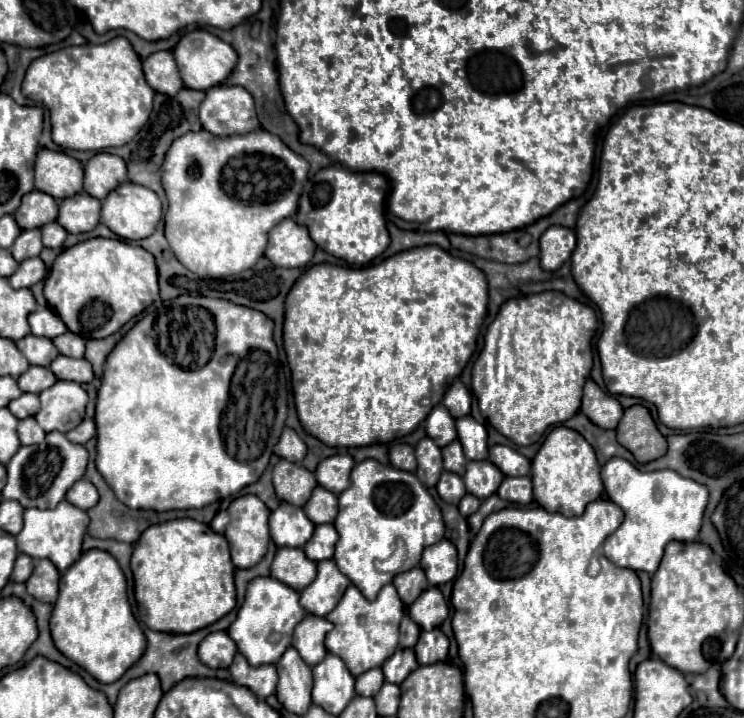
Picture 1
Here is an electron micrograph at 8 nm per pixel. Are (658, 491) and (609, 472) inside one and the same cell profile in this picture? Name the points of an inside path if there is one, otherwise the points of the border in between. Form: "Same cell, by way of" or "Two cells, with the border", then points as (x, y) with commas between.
Same cell, by way of (662, 482), (649, 480), (628, 470), (615, 464)

